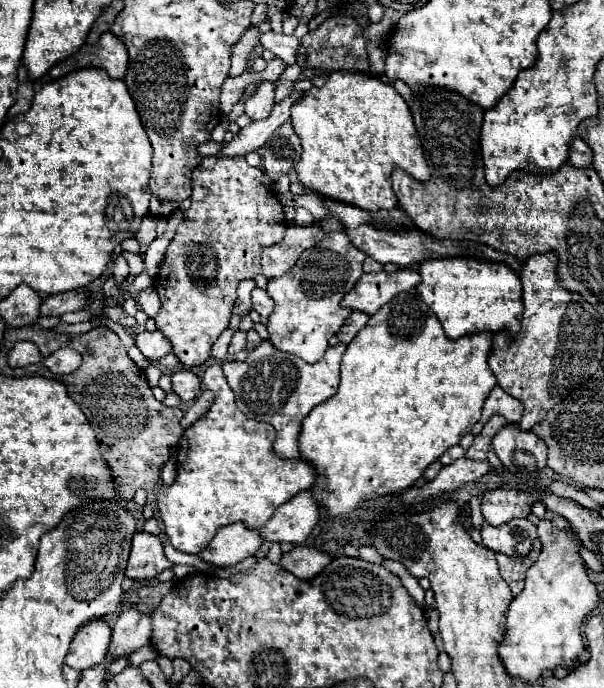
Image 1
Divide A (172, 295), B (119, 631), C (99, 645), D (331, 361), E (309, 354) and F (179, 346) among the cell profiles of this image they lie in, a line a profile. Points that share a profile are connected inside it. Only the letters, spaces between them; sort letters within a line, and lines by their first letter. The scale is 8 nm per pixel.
A F
B
C
D
E

